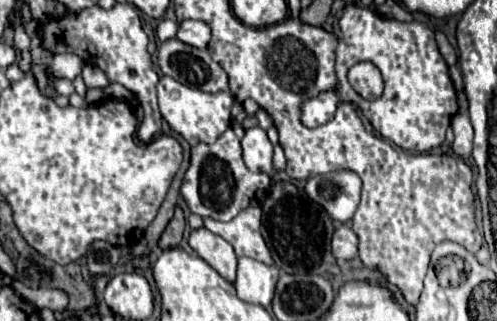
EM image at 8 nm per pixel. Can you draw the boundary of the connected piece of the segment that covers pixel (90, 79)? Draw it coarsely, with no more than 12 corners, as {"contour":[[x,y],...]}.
{"contour":[[85,65],[85,85],[105,89],[111,83],[101,67]]}

